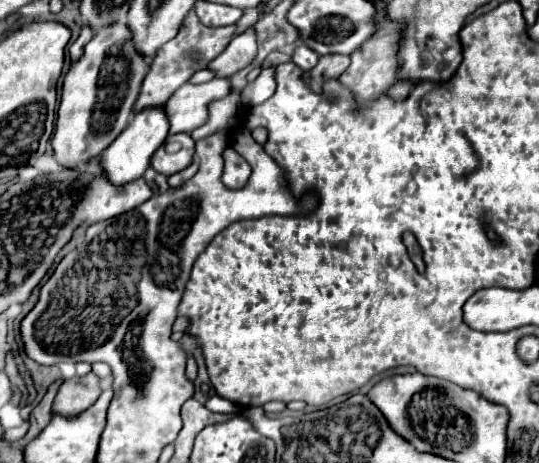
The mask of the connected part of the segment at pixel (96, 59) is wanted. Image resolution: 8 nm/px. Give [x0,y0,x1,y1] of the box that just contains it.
[51,25,149,169]

